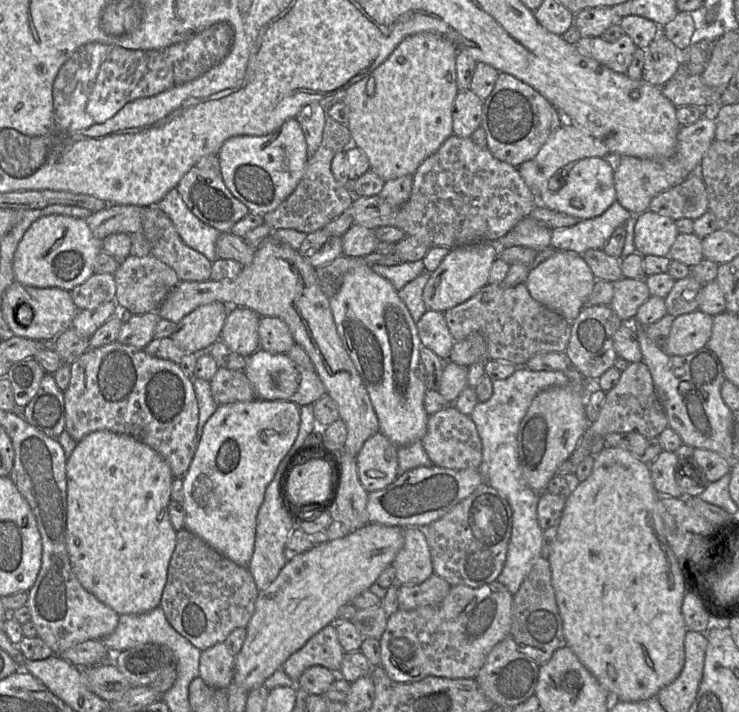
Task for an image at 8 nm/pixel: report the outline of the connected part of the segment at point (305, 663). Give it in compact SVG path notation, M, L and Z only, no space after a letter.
M331 623L294 652L282 669L293 681L298 681L304 670L313 665L324 666L339 675L345 653L338 640L336 624Z

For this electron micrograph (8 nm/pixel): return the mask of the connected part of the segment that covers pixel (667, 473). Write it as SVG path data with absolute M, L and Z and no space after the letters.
M662 450L650 463L653 485L659 496L681 498L682 492L676 481L676 470L681 460L675 452Z

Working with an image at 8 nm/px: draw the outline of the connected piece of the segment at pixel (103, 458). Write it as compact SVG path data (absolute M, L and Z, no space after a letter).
M107 430L95 431L78 442L67 460L67 550L71 567L80 584L98 600L112 608L118 615L142 614L160 606L162 593L167 582L170 559L177 543L177 531L170 520L168 505L171 498L171 487L175 479L165 459L150 446L132 436L118 434Z

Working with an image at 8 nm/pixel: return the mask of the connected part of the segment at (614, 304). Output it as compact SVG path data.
M621 278L613 283L610 307L623 322L635 321L638 308L651 296L645 280Z

